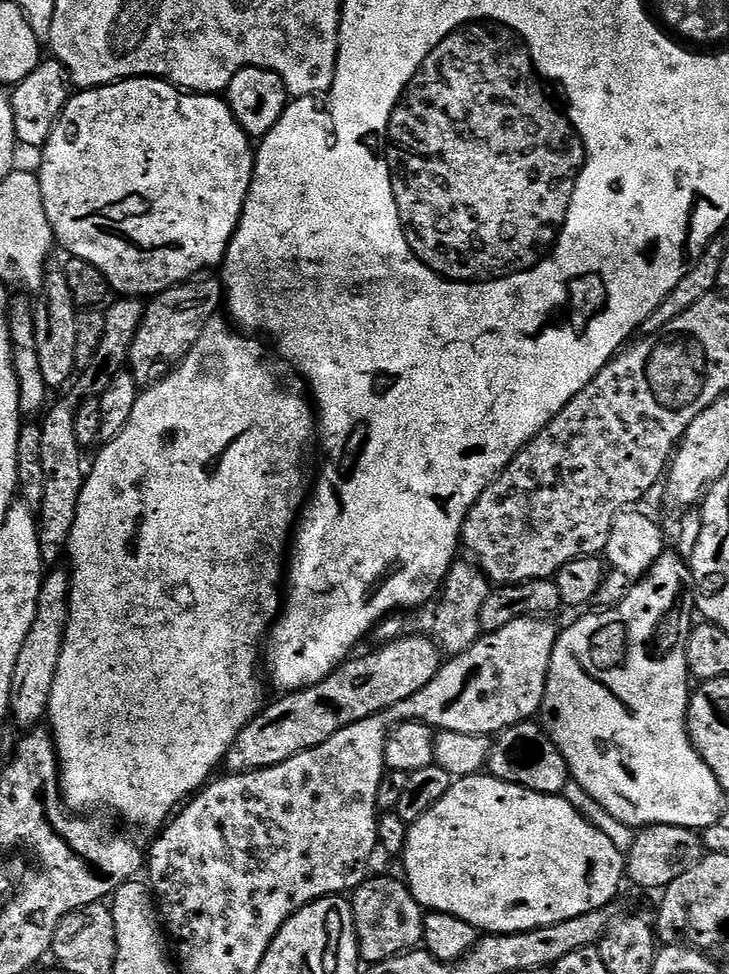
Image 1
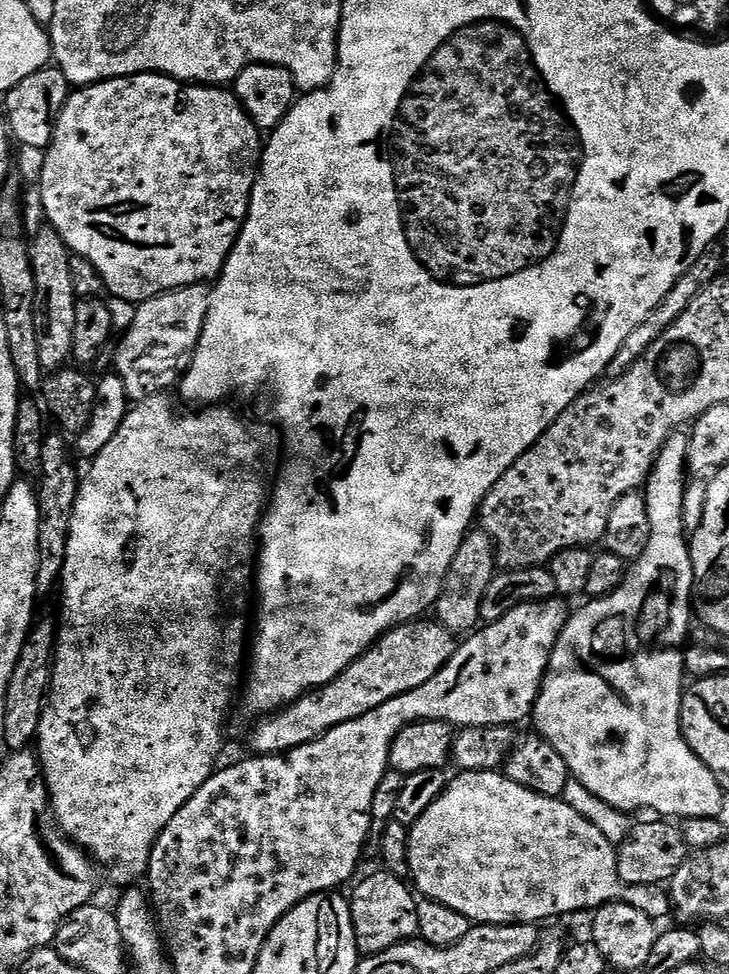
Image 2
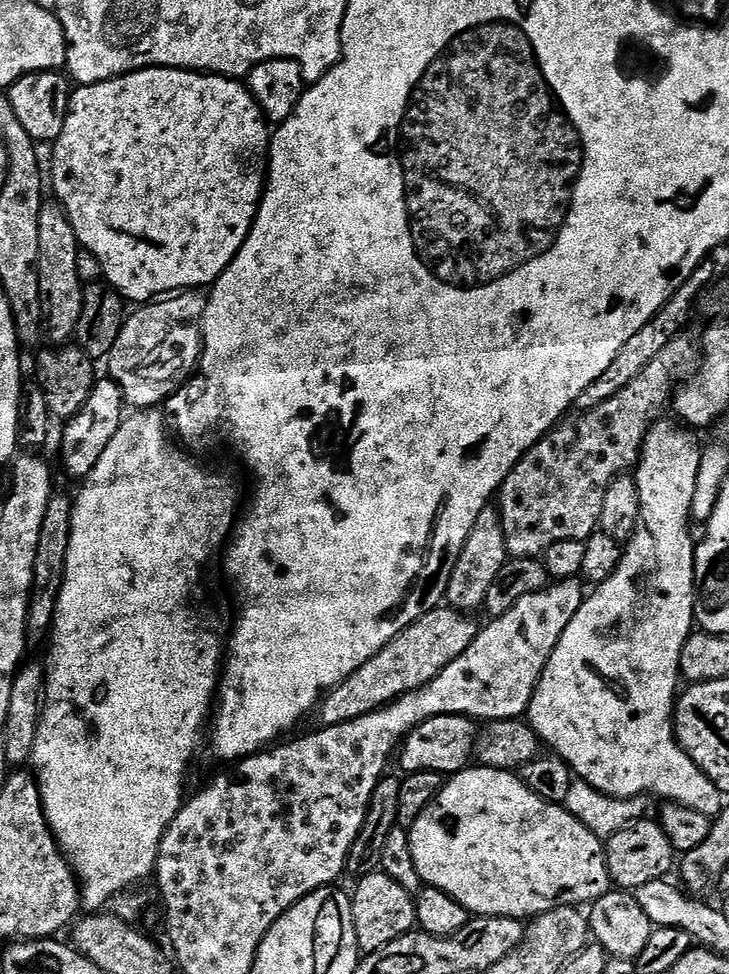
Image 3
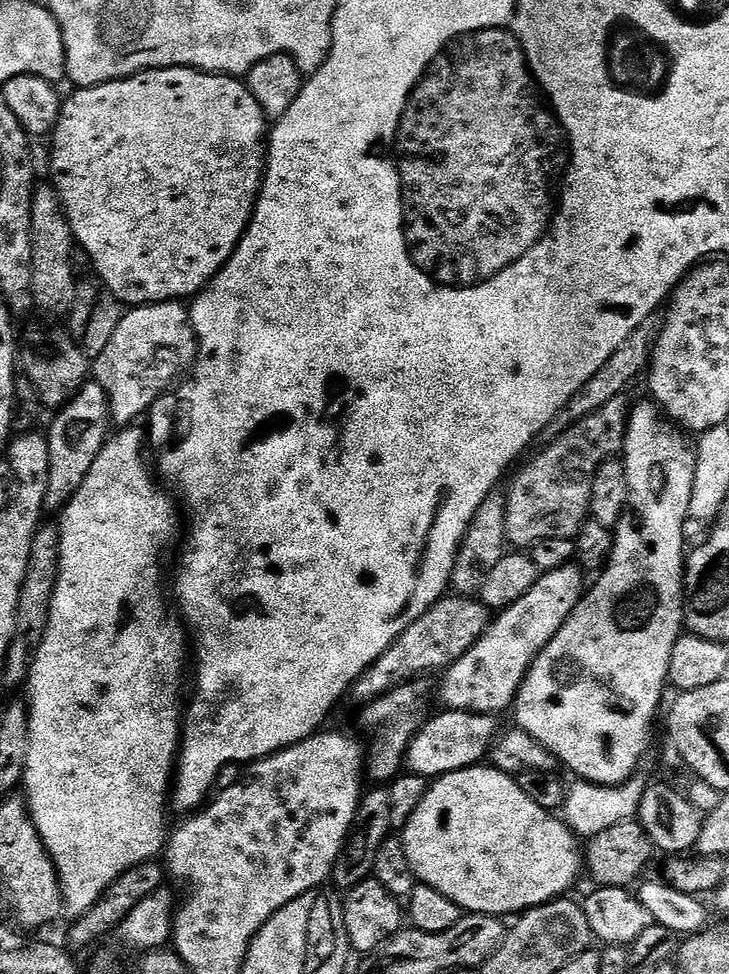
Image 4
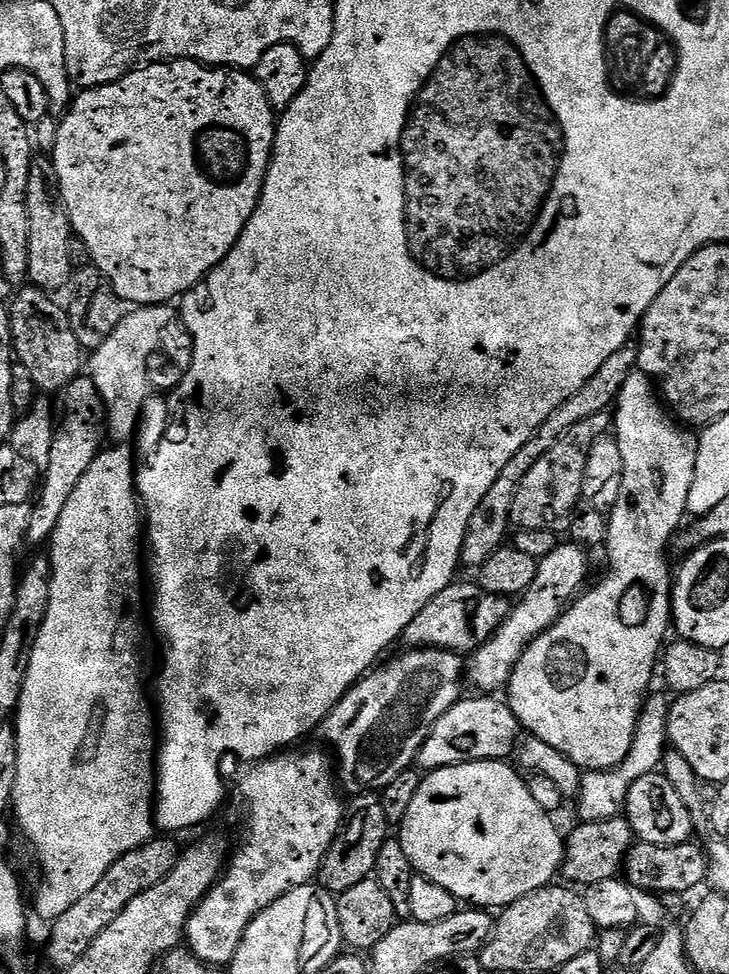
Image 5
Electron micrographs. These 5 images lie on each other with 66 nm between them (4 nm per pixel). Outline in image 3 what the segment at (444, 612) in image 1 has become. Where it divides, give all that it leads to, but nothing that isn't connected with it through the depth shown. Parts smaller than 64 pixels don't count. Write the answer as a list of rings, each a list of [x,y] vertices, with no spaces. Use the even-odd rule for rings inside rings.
[[[492,506],[484,508],[482,514],[478,514],[458,558],[452,563],[446,593],[447,607],[465,614],[475,613],[475,608],[483,609],[486,590],[490,590],[494,578],[498,578],[498,570],[502,570],[502,566],[507,564],[509,559],[500,513]]]

